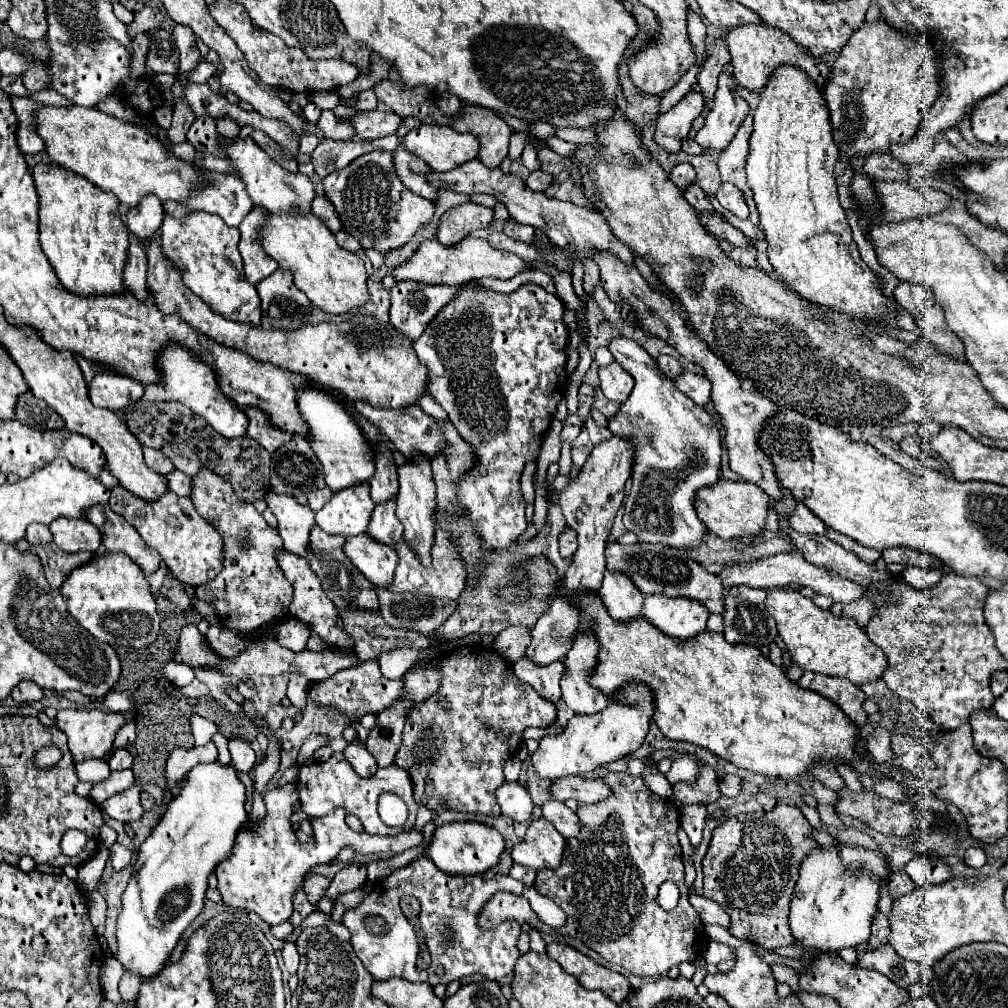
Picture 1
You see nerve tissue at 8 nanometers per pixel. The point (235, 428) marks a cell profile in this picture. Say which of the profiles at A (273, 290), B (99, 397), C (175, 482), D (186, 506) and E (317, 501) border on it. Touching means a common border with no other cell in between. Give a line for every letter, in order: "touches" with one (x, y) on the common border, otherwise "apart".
A: apart
B: touches (141, 396)
C: apart
D: apart
E: apart

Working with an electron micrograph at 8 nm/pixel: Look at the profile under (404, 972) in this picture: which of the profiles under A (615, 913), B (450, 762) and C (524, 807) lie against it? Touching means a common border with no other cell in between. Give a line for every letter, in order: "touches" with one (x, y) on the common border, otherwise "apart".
A: touches (552, 902)
B: apart
C: apart

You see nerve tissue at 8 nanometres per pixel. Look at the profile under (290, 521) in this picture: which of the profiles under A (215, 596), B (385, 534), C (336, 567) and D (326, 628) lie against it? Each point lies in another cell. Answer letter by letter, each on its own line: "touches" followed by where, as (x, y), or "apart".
A: touches (280, 538)
B: apart
C: touches (309, 540)
D: touches (295, 554)

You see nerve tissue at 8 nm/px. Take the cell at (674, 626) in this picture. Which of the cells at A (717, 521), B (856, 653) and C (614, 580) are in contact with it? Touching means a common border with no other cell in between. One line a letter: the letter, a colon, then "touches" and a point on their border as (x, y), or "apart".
A: apart
B: apart
C: touches (642, 604)

